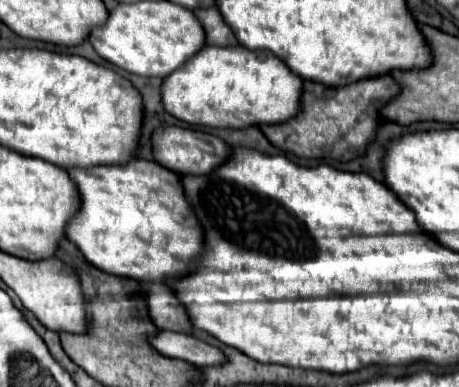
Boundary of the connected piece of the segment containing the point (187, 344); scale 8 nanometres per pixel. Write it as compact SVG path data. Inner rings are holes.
M158 331L154 337L150 337L150 345L166 357L176 357L176 359L188 361L196 367L218 365L224 361L224 355L220 349L216 349L192 335L186 335L186 333Z

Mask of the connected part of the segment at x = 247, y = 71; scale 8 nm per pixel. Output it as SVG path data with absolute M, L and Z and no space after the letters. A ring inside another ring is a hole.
M204 45L186 65L164 77L160 95L164 111L180 121L242 129L294 117L294 109L298 109L298 89L302 89L302 79L270 51L248 51L240 45Z

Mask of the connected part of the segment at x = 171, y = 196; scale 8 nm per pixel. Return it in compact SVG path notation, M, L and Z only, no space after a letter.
M130 159L124 165L96 165L96 167L70 167L68 177L78 191L78 207L66 225L66 239L72 241L88 263L94 267L136 281L166 281L182 275L190 261L202 249L202 227L192 215L190 205L184 199L180 179L174 171L156 165L146 159Z

